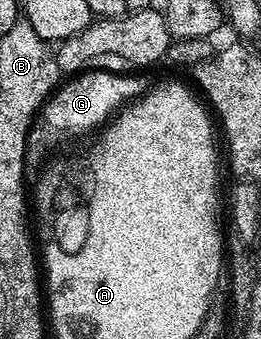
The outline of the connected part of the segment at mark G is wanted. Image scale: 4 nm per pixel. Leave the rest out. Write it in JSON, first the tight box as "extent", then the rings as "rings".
{"extent":[25,69,151,172],"rings":[[[106,69],[85,70],[64,80],[45,101],[39,114],[40,119],[29,129],[25,148],[25,168],[28,172],[40,172],[47,156],[45,155],[69,134],[81,135],[94,132],[104,126],[111,118],[143,94],[148,93],[151,82],[146,74],[123,74],[107,72]]]}

